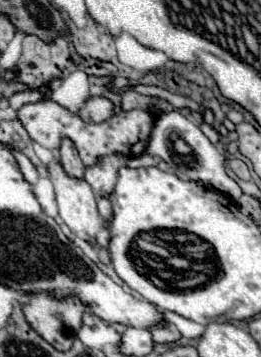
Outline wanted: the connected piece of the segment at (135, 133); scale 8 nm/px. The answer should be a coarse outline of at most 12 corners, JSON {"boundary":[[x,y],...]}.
{"boundary":[[55,101],[17,111],[47,149],[71,139],[85,167],[105,155],[143,155],[155,123],[147,111],[85,123]]}

